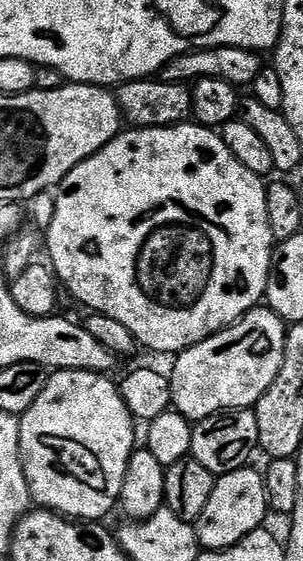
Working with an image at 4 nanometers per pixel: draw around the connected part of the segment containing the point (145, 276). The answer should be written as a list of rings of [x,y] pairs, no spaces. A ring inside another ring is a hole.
[[[182,123],[180,125],[167,125],[164,129],[138,129],[130,128],[128,131],[118,133],[115,139],[111,139],[111,143],[107,143],[107,147],[103,147],[95,155],[91,155],[83,163],[79,163],[70,173],[65,176],[59,188],[56,190],[57,206],[53,209],[53,218],[49,221],[49,257],[51,268],[57,274],[58,282],[78,301],[81,305],[86,305],[89,311],[93,313],[102,313],[111,319],[116,319],[118,323],[123,323],[123,327],[127,327],[127,331],[131,331],[131,335],[135,335],[138,346],[154,349],[157,353],[170,353],[176,355],[185,349],[195,347],[195,343],[203,343],[211,335],[215,335],[219,331],[223,331],[228,325],[235,324],[245,313],[250,313],[252,309],[258,308],[262,304],[265,288],[269,282],[269,269],[273,265],[273,255],[275,252],[275,242],[271,235],[271,227],[267,219],[267,195],[265,194],[267,185],[259,175],[255,175],[255,171],[247,171],[247,167],[243,167],[243,163],[239,163],[239,159],[235,159],[235,155],[231,155],[231,150],[227,147],[227,143],[223,143],[220,132],[215,129],[208,129],[205,125],[196,123]]]

